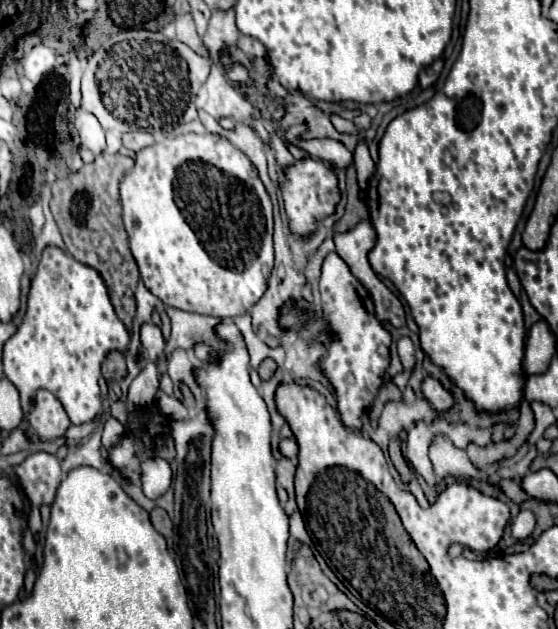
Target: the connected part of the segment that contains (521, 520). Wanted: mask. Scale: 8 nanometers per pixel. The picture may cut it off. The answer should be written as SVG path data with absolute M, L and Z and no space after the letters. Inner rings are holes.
M520 510L520 514L514 518L514 522L511 523L511 534L515 540L521 541L534 530L534 514L530 510Z

